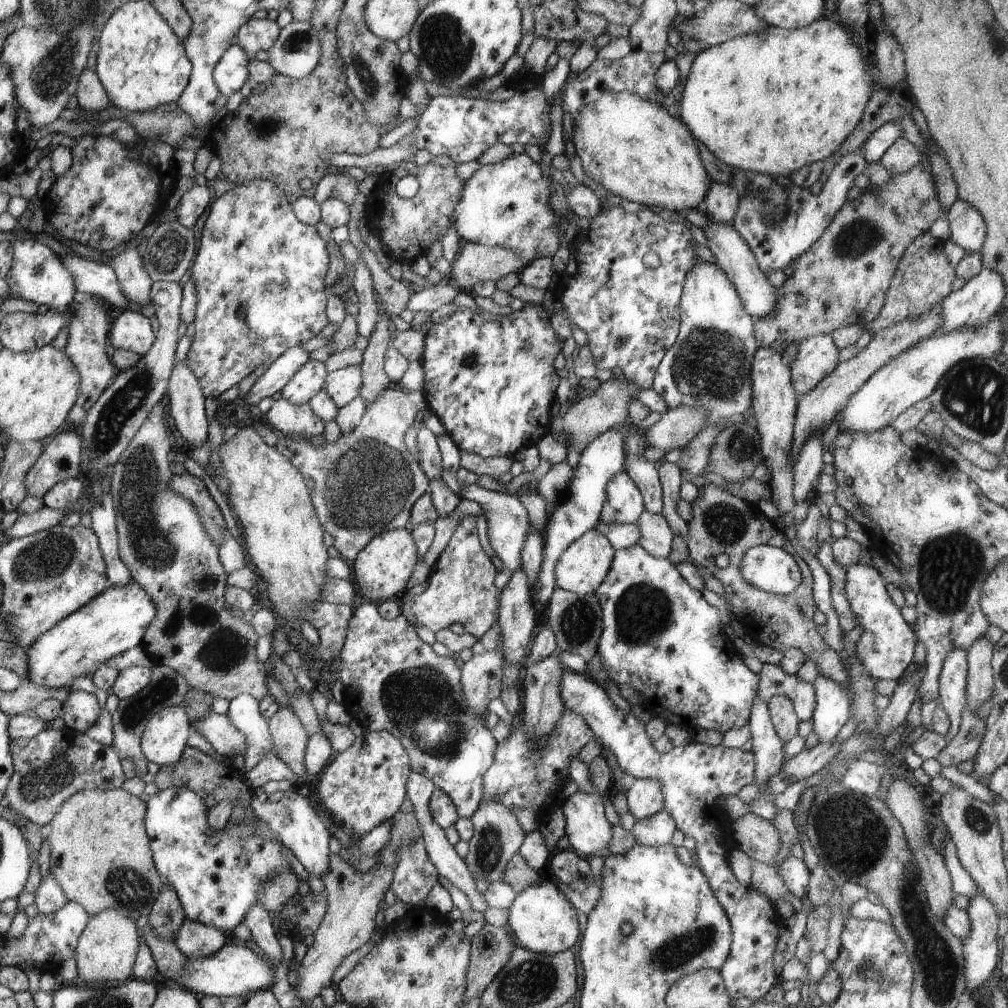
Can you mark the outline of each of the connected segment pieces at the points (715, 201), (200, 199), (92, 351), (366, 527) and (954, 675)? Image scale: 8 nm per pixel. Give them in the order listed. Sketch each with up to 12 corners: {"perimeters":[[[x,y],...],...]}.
{"perimeters":[[[712,181],[702,208],[710,221],[731,224],[735,186]],[[193,184],[175,207],[176,220],[192,229],[210,206],[210,190]],[[77,299],[64,352],[81,376],[68,428],[116,376],[106,344],[108,304]],[[392,385],[335,443],[282,435],[345,560],[429,491]],[[967,649],[945,656],[937,701],[949,716],[945,734],[959,731],[967,706]]]}

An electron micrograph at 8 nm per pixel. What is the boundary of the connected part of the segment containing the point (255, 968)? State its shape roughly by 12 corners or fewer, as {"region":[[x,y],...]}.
{"region":[[225,944],[187,959],[176,981],[200,996],[271,990],[272,966],[246,946]]}

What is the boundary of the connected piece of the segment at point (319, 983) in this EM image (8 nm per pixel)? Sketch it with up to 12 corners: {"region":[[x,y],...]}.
{"region":[[400,813],[366,872],[334,855],[325,918],[297,972],[308,1004],[374,938],[403,847],[422,836]]}

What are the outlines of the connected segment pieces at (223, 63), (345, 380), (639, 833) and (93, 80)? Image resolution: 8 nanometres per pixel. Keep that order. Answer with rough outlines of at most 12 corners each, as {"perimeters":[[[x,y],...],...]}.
{"perimeters":[[[232,44],[213,72],[224,96],[250,82],[247,52]],[[350,365],[329,371],[323,388],[338,408],[361,394],[364,374]],[[666,809],[637,819],[631,833],[638,844],[672,842],[676,828]],[[88,68],[77,82],[78,104],[88,112],[111,102],[96,73]]]}

